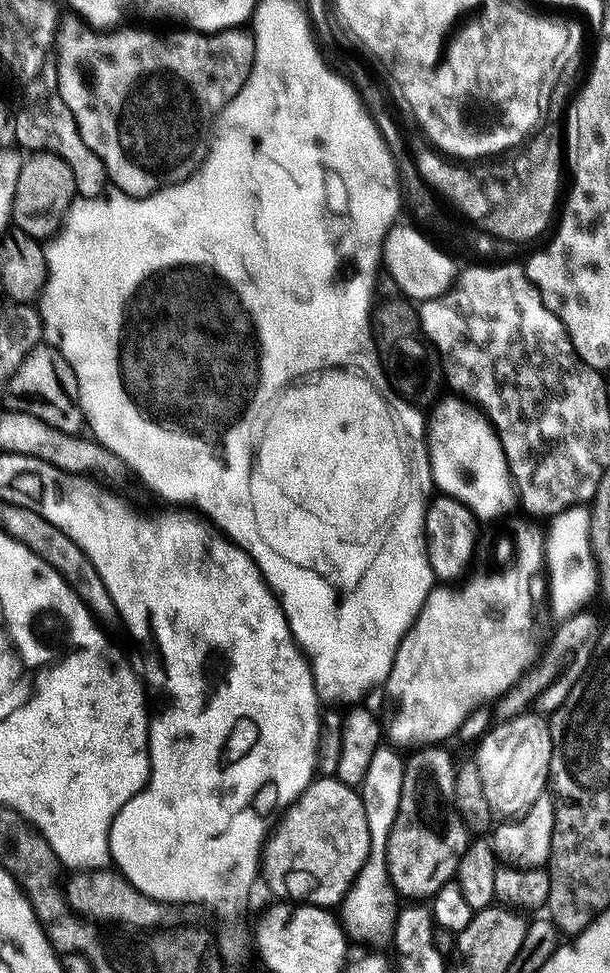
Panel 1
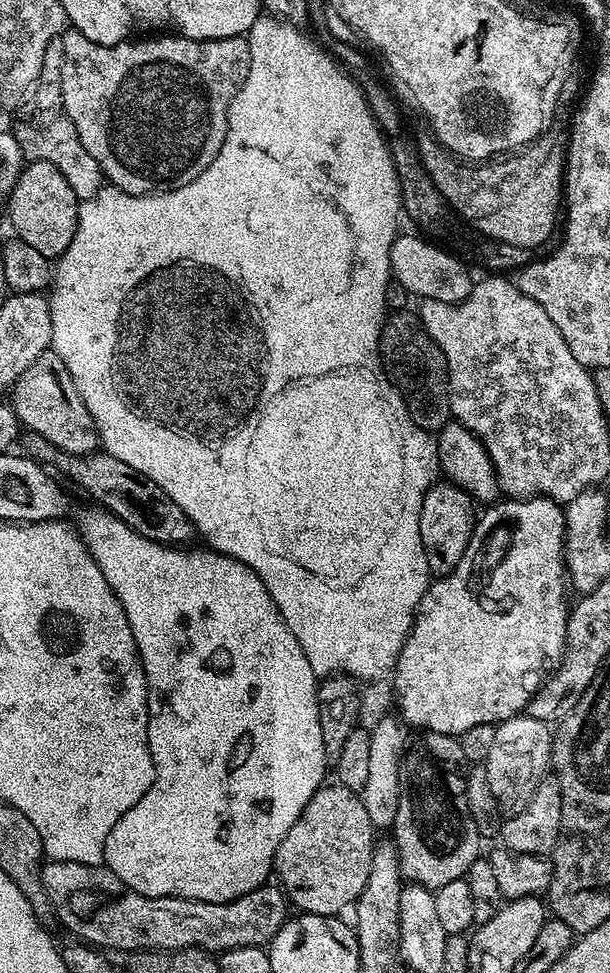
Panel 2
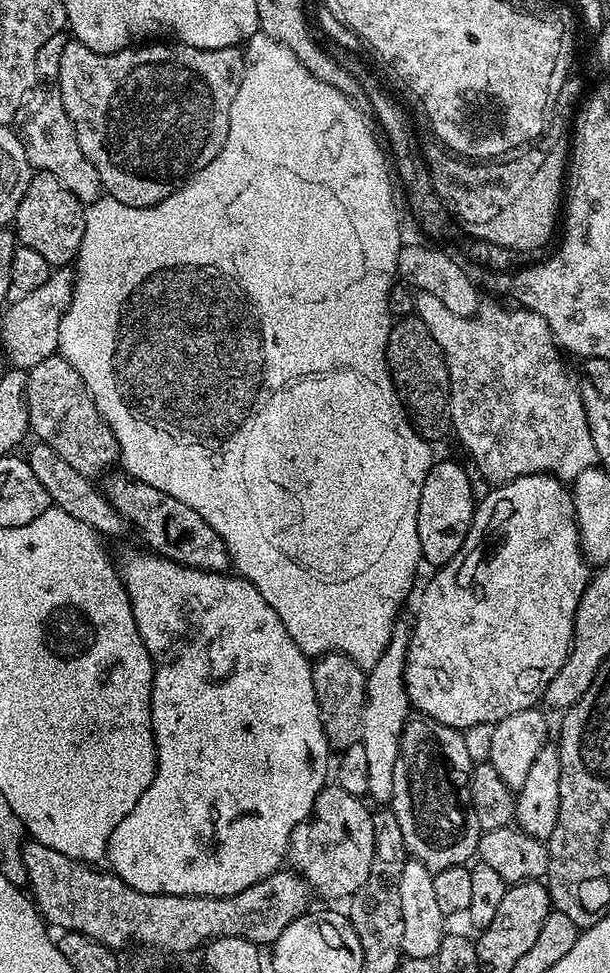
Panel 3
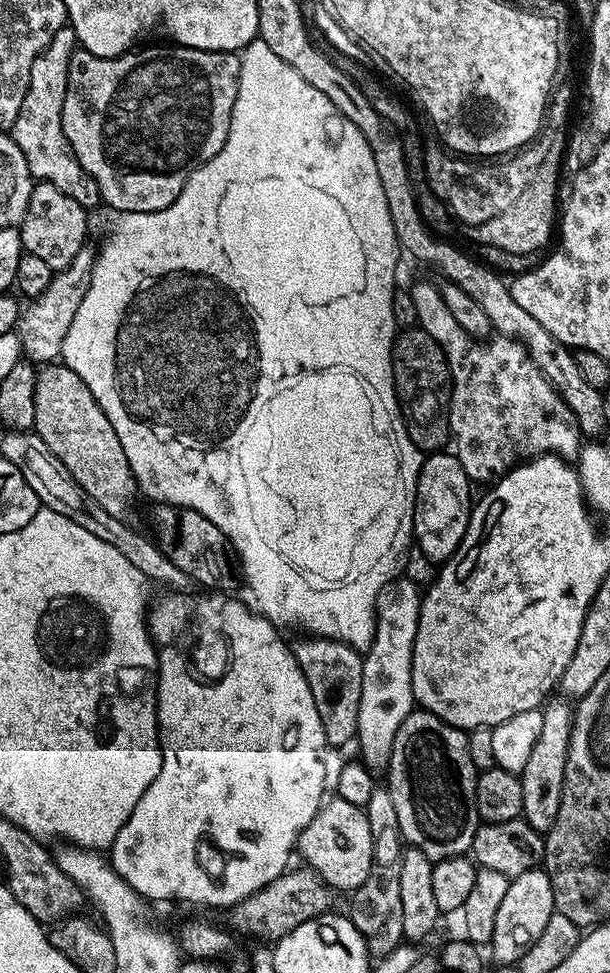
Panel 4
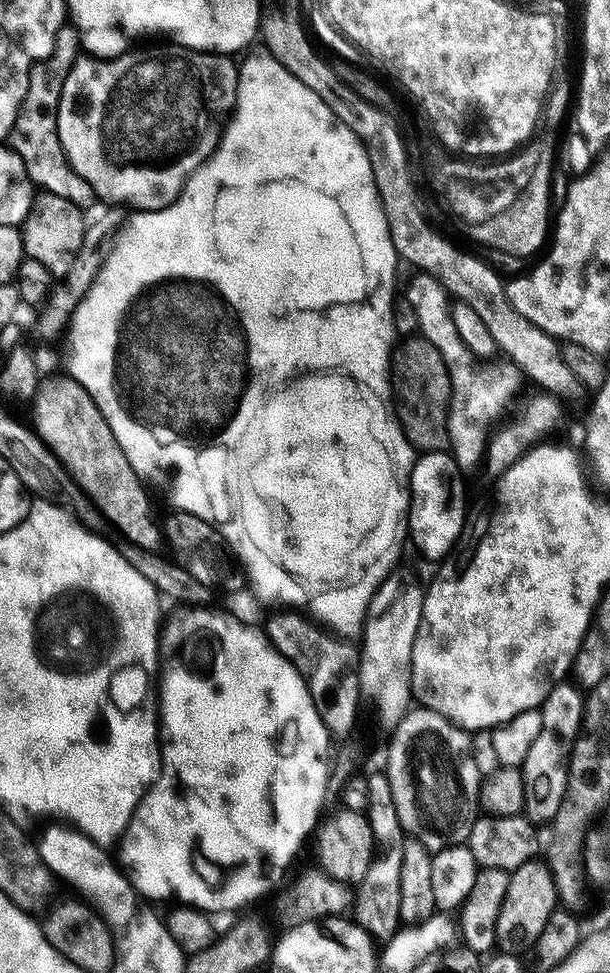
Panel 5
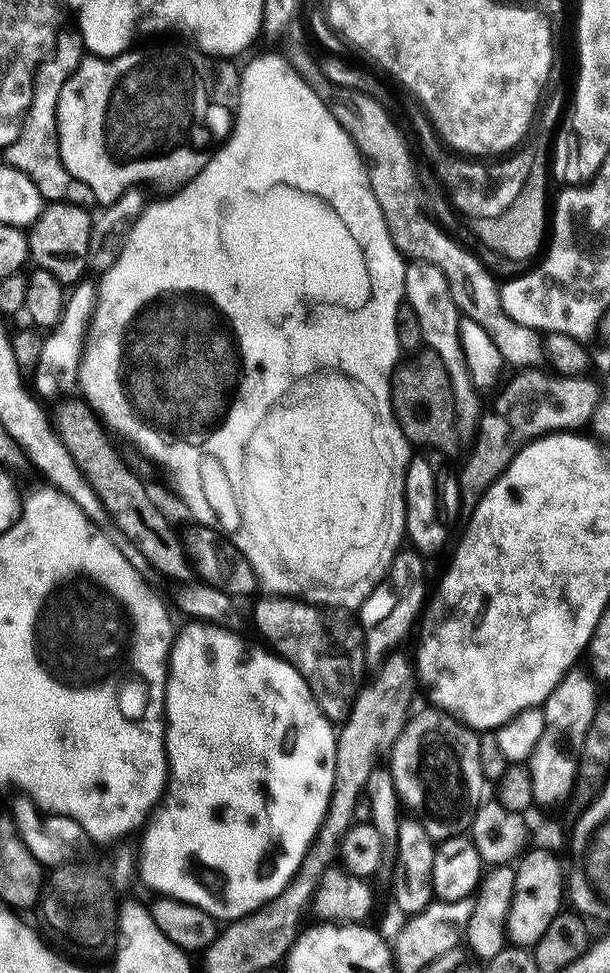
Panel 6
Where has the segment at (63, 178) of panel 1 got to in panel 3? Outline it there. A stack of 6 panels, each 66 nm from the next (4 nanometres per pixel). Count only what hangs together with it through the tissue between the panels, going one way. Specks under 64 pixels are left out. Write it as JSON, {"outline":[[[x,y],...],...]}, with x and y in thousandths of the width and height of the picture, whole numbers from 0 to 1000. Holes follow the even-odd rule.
{"outline":[[[59,177],[30,211],[23,225],[26,246],[38,254],[69,261],[87,276],[116,272],[134,253],[138,216],[139,211],[126,201],[115,199],[115,195],[108,195],[108,191],[102,191],[89,179]]]}

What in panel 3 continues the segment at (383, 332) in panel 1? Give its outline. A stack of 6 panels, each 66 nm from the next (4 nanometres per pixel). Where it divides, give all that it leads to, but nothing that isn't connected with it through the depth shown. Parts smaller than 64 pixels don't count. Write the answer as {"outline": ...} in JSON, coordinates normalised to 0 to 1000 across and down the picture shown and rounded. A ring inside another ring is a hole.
{"outline":[[[679,323],[651,328],[636,344],[631,364],[648,410],[662,420],[677,442],[703,454],[716,454],[736,447],[741,444],[738,384],[725,356],[718,356],[718,351],[711,351],[711,343],[698,339],[698,331]]]}

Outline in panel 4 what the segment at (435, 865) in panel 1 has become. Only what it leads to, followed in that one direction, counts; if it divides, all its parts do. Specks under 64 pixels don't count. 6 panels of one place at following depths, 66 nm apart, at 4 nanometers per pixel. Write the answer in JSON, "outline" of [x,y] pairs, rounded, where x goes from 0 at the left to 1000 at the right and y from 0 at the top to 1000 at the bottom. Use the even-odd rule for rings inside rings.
{"outline":[[[677,730],[659,742],[652,758],[646,758],[643,782],[633,790],[633,809],[646,820],[646,832],[652,832],[656,858],[674,871],[692,874],[698,882],[710,886],[730,884],[739,880],[762,879],[777,865],[784,850],[780,838],[780,800],[784,791],[770,779],[766,768],[754,767],[741,773],[728,756],[749,755],[751,749],[741,744],[720,740],[710,732]]]}

